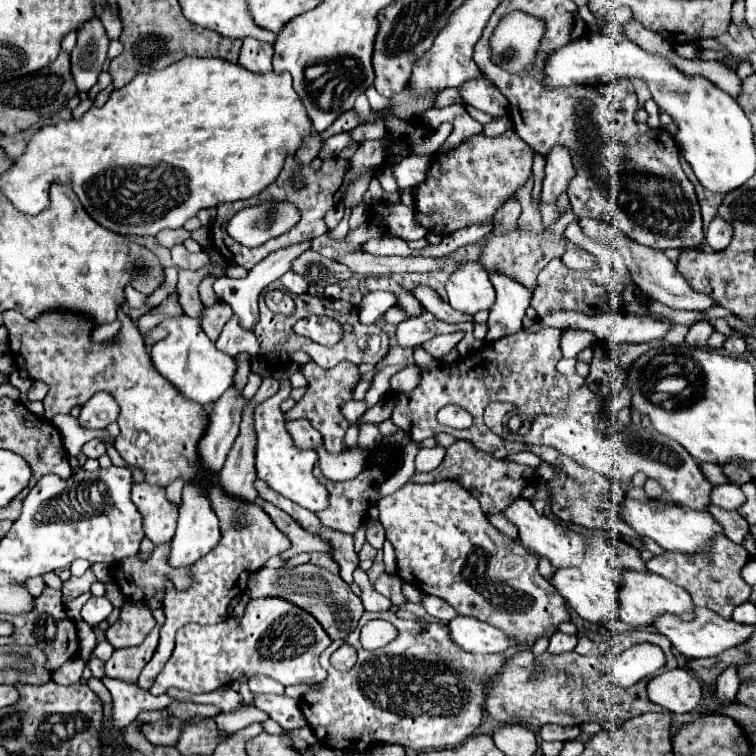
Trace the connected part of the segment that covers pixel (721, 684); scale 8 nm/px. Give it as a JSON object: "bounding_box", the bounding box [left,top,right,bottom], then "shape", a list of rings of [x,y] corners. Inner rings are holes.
{"bounding_box":[716,666,740,702],"shape":[[[728,666],[726,670],[722,670],[722,674],[718,676],[716,682],[716,694],[720,700],[724,702],[732,702],[736,696],[736,690],[740,686],[740,678],[738,678],[738,668],[736,666]]]}

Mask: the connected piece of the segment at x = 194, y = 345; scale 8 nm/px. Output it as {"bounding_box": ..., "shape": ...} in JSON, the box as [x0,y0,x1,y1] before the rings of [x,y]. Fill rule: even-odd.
{"bounding_box":[150,314,236,404],"shape":[[[188,314],[180,316],[166,316],[160,324],[168,334],[160,342],[154,342],[150,346],[150,358],[156,370],[188,400],[198,404],[210,404],[216,402],[232,384],[236,364],[234,358],[222,354],[216,350],[214,342],[208,340],[206,332],[202,330],[200,322]]]}

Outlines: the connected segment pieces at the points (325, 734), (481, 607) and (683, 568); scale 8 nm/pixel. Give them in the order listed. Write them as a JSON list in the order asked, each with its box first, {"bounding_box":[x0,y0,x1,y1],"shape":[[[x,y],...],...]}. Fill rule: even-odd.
[{"bounding_box":[300,612,504,750],"shape":[[[364,612],[358,628],[348,634],[348,638],[344,640],[332,640],[332,644],[324,650],[324,668],[328,670],[328,678],[320,684],[316,684],[316,688],[308,690],[302,698],[300,698],[300,708],[302,714],[308,722],[308,726],[312,728],[312,732],[316,734],[316,738],[320,740],[320,744],[328,746],[328,748],[340,748],[340,750],[366,750],[372,748],[374,744],[378,744],[380,740],[388,742],[388,744],[402,744],[414,750],[428,750],[428,748],[444,748],[444,746],[452,746],[452,744],[460,744],[464,742],[480,724],[482,718],[482,706],[484,706],[484,694],[480,692],[480,682],[484,684],[488,676],[492,676],[494,672],[498,672],[502,668],[504,662],[504,654],[470,654],[464,652],[460,646],[456,646],[450,636],[448,636],[448,626],[440,624],[440,622],[428,622],[426,626],[422,626],[416,620],[400,620],[396,618],[394,612]],[[374,618],[382,618],[388,620],[390,624],[396,626],[398,636],[374,650],[374,652],[366,652],[360,646],[360,628]],[[342,644],[352,644],[358,650],[358,662],[352,670],[348,672],[338,672],[336,668],[332,668],[330,664],[330,654],[340,648]]]},{"bounding_box":[376,480,570,648],"shape":[[[442,480],[442,482],[432,482],[432,484],[406,482],[406,484],[404,484],[400,490],[396,490],[394,494],[384,496],[376,506],[378,506],[378,512],[380,512],[380,522],[382,522],[384,530],[386,530],[386,538],[392,542],[394,552],[396,552],[398,576],[400,576],[404,582],[408,582],[408,584],[416,586],[418,590],[422,590],[424,594],[434,594],[434,596],[438,596],[438,598],[444,598],[458,614],[470,614],[470,616],[474,616],[474,618],[480,618],[482,622],[488,622],[488,624],[496,626],[498,630],[504,630],[504,634],[510,634],[512,642],[514,642],[516,646],[520,646],[520,648],[530,648],[538,638],[542,638],[542,636],[552,636],[552,634],[558,630],[558,626],[560,626],[562,622],[568,622],[568,620],[570,620],[570,614],[568,614],[568,610],[566,610],[564,598],[550,586],[550,582],[548,582],[546,578],[542,578],[542,576],[538,574],[538,560],[536,560],[536,556],[530,554],[530,552],[528,552],[524,546],[520,546],[516,540],[512,540],[512,538],[504,536],[502,532],[498,532],[498,530],[488,522],[488,518],[486,518],[486,514],[482,512],[478,500],[476,500],[470,492],[466,492],[456,480]]]},{"bounding_box":[646,534,750,618],"shape":[[[724,534],[712,538],[708,542],[708,550],[704,554],[676,554],[676,552],[664,552],[660,556],[654,556],[652,560],[646,562],[646,568],[650,572],[656,572],[674,584],[682,586],[690,596],[696,606],[704,606],[720,614],[722,618],[730,618],[732,610],[746,602],[750,598],[750,586],[742,580],[742,568],[748,562],[748,552],[744,546],[732,544]]]}]

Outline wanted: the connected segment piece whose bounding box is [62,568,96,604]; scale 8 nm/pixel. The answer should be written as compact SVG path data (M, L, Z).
M88 568L84 572L84 576L70 576L70 580L66 580L62 584L62 602L70 602L72 598L76 598L82 590L90 590L90 584L96 580L94 572Z

